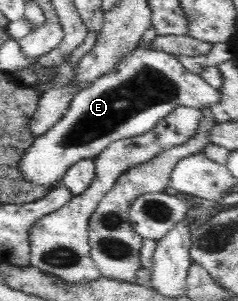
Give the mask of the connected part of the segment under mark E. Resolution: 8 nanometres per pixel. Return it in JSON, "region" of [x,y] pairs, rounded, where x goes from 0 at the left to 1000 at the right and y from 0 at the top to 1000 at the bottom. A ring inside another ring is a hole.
{"region":[[[601,110],[592,130],[609,130],[601,153],[500,199],[475,239],[315,312],[290,365],[197,439],[139,462],[76,548],[97,591],[206,625],[324,538],[395,532],[471,472],[626,439],[748,352],[845,365],[920,346],[920,299],[845,249],[794,239],[735,179],[643,166],[634,113]]]}

